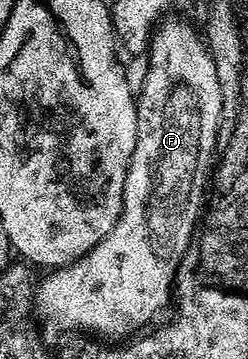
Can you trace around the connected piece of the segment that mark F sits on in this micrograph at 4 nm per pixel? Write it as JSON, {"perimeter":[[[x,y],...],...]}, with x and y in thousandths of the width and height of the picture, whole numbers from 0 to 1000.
{"perimeter":[[[690,45],[641,61],[633,81],[609,103],[597,209],[585,212],[577,248],[556,256],[544,287],[544,309],[552,312],[552,390],[544,393],[536,435],[528,437],[528,454],[504,490],[496,585],[480,593],[472,624],[440,646],[440,657],[423,657],[339,719],[315,719],[310,727],[282,730],[274,741],[210,749],[202,758],[177,760],[190,766],[173,777],[153,777],[141,802],[133,864],[149,877],[153,894],[165,900],[169,916],[177,922],[190,916],[206,930],[270,930],[282,919],[339,919],[351,936],[379,936],[399,947],[512,947],[532,936],[556,933],[581,914],[605,911],[629,894],[621,886],[669,852],[677,861],[694,850],[706,760],[722,755],[722,738],[746,713],[746,702],[770,688],[770,669],[794,649],[794,621],[806,616],[810,588],[827,574],[827,532],[843,518],[843,487],[855,482],[859,443],[875,429],[867,390],[875,393],[887,382],[883,337],[895,323],[895,251],[883,214],[875,212],[867,164],[831,114],[810,103],[806,86],[798,95],[762,64],[734,61],[714,47],[722,45]]]}

